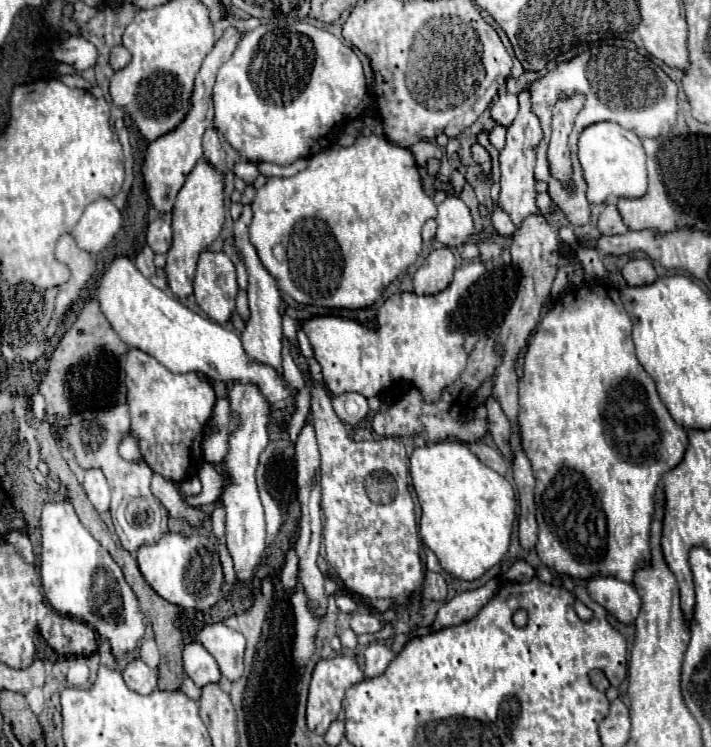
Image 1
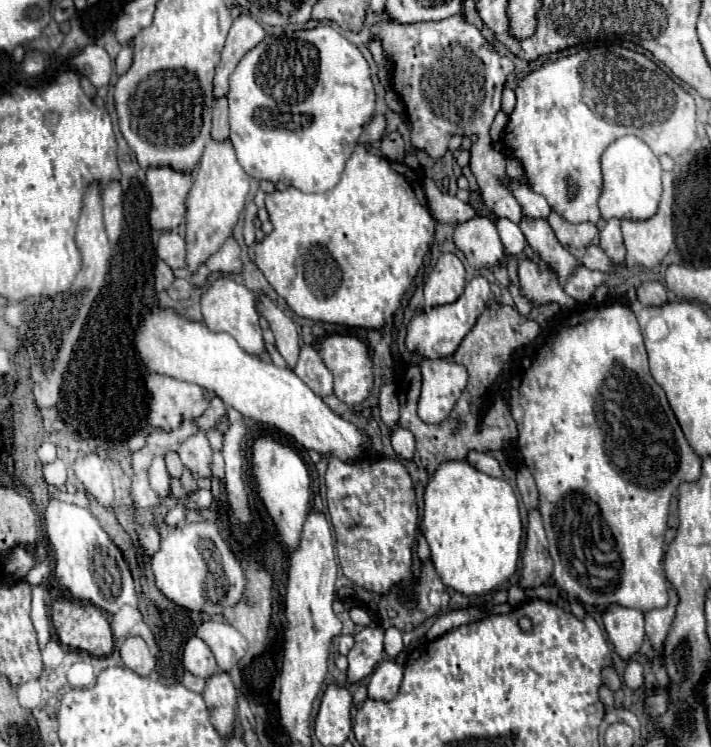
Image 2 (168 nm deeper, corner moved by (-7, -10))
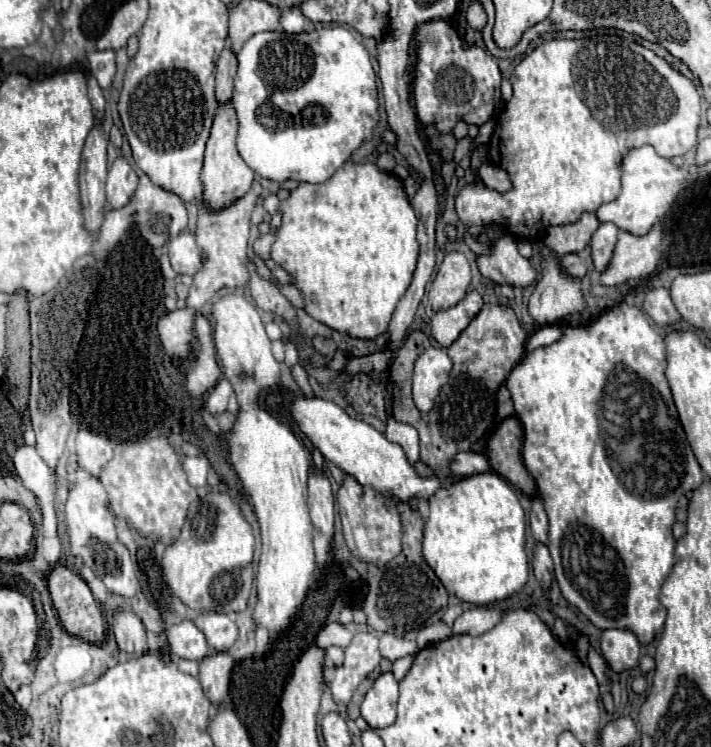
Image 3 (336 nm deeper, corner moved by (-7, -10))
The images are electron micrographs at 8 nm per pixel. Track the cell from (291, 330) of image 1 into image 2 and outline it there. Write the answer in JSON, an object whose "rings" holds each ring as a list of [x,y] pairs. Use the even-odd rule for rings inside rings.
{"rings":[[[303,346],[299,354],[299,362],[295,366],[295,374],[319,396],[333,394],[333,374],[321,360],[319,352],[313,346]]]}

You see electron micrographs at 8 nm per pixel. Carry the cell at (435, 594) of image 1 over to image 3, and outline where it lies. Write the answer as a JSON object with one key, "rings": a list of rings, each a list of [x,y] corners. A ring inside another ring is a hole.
{"rings":[[[397,504],[403,518],[403,552],[393,558],[387,566],[377,568],[369,566],[369,594],[365,600],[367,624],[377,632],[391,632],[395,636],[403,636],[405,632],[417,630],[425,626],[425,622],[445,604],[447,606],[447,590],[429,568],[423,558],[423,518],[419,512],[411,510],[407,504]]]}

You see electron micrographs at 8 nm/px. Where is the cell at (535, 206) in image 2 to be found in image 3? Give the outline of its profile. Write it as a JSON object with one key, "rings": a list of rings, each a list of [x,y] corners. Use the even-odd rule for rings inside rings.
{"rings":[[[481,164],[479,176],[481,176],[481,180],[483,180],[483,184],[487,188],[493,188],[497,192],[505,194],[505,192],[509,192],[513,188],[513,184],[509,180],[509,174],[503,168],[495,166],[495,164]]]}

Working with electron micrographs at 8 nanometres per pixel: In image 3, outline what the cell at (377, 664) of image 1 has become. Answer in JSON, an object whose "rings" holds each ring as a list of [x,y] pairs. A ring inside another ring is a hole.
{"rings":[[[383,672],[373,682],[361,704],[361,716],[371,728],[385,728],[395,722],[399,682],[393,672]]]}

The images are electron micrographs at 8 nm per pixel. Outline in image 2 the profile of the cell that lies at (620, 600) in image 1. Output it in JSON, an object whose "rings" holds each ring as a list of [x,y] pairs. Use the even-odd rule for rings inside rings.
{"rings":[[[611,606],[603,614],[603,624],[615,652],[623,660],[629,660],[633,654],[641,650],[645,630],[643,630],[643,614],[639,610]]]}

